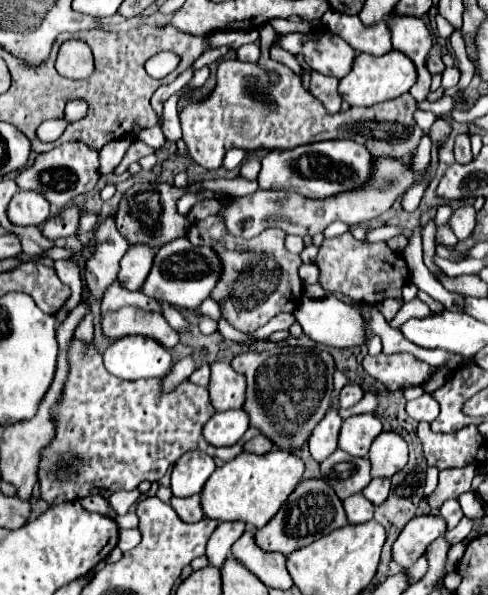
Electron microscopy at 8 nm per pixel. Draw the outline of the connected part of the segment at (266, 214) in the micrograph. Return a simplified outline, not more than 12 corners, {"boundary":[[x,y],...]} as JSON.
{"boundary":[[374,156],[366,188],[326,200],[258,190],[220,212],[228,232],[314,236],[358,226],[416,182],[404,160]]}

